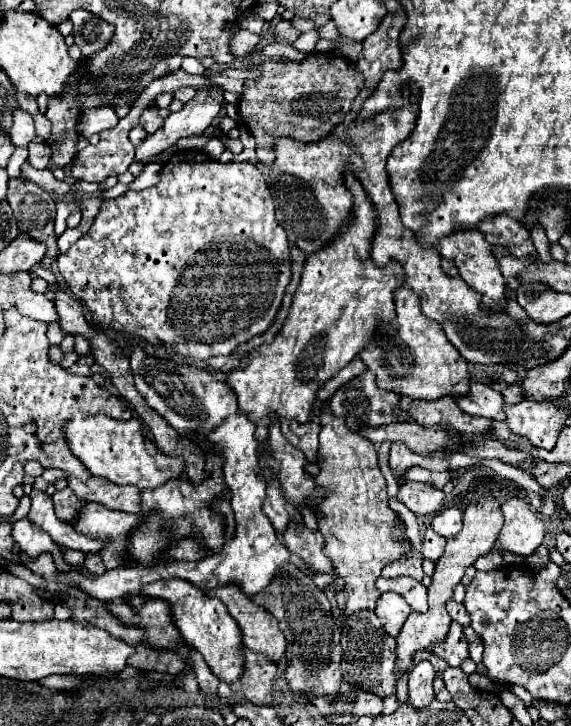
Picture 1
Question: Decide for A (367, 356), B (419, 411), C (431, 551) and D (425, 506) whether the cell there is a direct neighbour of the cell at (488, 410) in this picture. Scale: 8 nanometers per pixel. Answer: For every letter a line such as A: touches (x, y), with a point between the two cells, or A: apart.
A: touches (463, 394)
B: touches (467, 412)
C: apart
D: apart

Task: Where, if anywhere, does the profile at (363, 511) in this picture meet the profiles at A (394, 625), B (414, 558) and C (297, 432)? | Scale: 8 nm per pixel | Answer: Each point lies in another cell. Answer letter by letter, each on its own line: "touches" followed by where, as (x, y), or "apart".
A: touches (376, 602)
B: touches (395, 560)
C: touches (317, 441)

